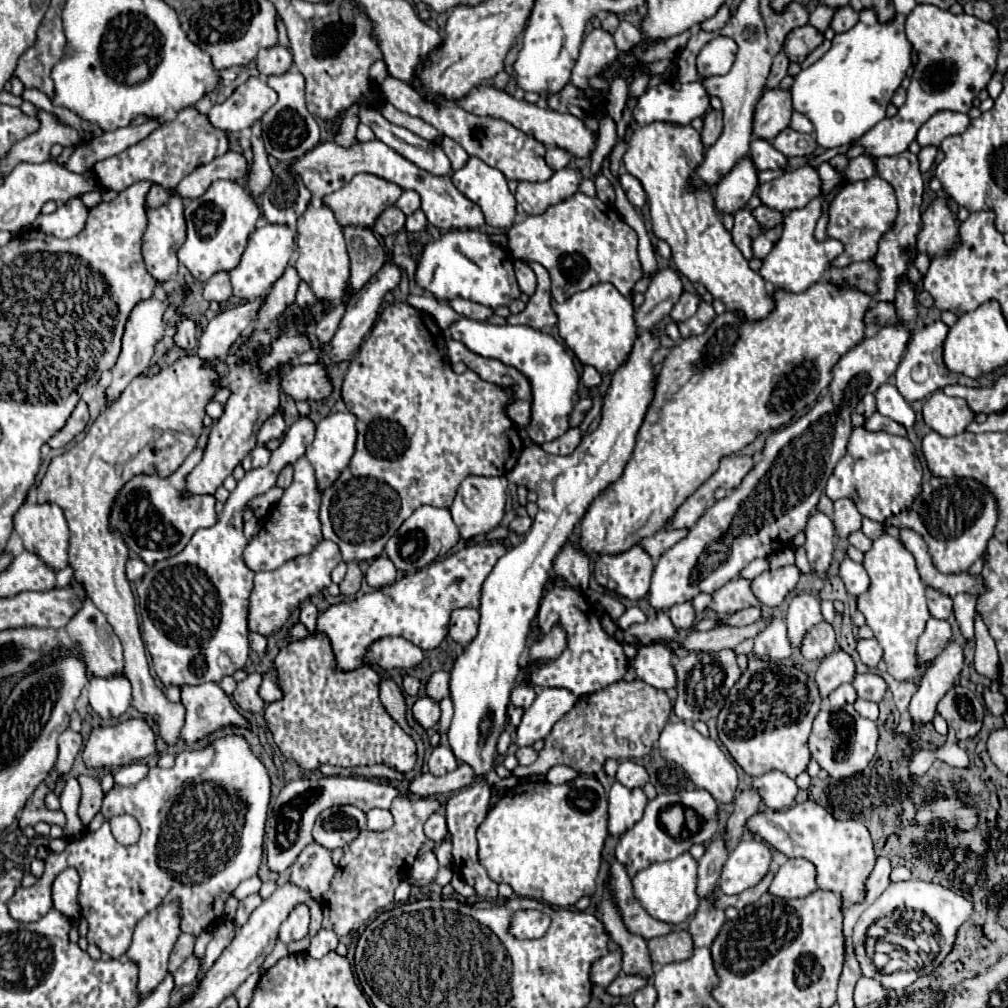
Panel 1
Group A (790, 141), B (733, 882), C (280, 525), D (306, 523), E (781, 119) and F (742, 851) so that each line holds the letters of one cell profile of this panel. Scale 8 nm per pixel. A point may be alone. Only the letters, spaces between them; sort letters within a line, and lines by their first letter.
A
B F
C D
E

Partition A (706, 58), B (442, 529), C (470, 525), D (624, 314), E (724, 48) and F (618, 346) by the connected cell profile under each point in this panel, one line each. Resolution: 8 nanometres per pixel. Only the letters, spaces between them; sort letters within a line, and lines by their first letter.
A E
B
C
D F

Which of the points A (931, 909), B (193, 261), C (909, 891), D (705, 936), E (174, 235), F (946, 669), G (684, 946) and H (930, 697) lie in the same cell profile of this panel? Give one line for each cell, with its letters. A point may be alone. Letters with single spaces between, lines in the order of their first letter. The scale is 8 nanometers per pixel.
A C
B
D
E
F H
G

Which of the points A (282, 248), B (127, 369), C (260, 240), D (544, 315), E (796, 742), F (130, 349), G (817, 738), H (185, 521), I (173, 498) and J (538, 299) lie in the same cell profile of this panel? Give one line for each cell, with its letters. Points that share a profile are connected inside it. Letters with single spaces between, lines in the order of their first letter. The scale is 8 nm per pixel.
A C
B F
D J
E
G
H I

